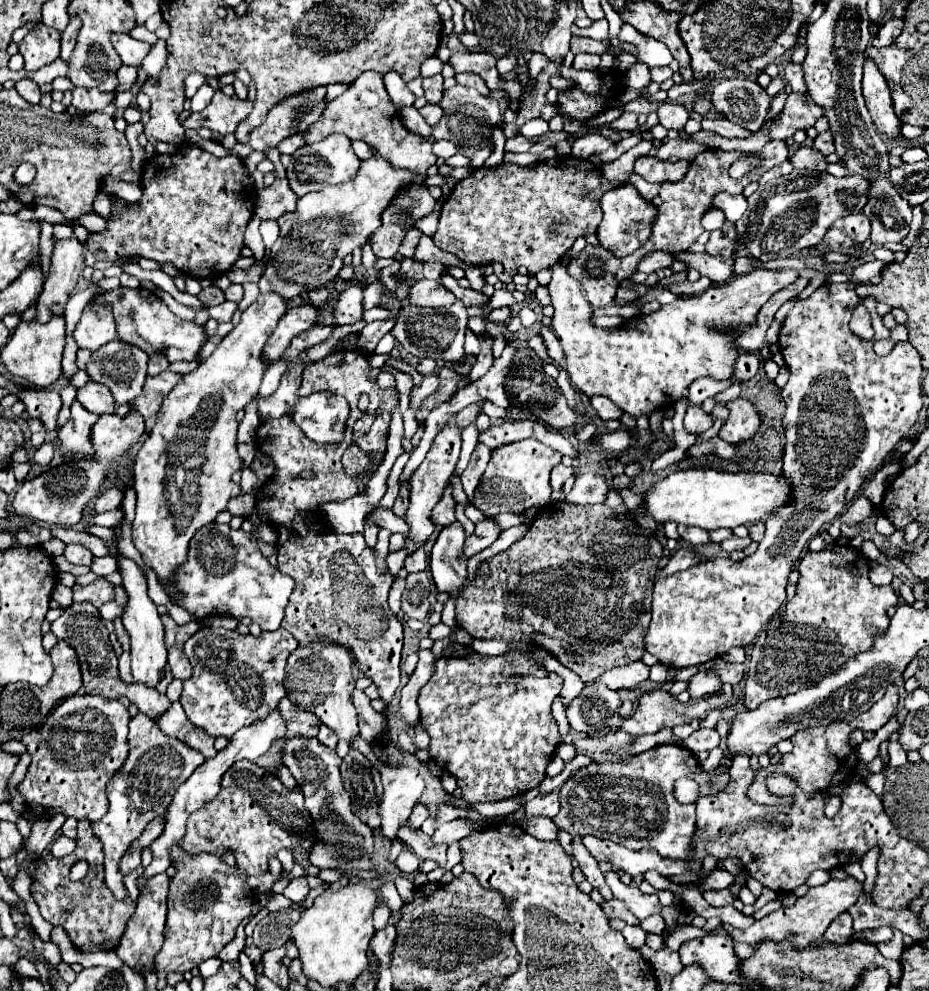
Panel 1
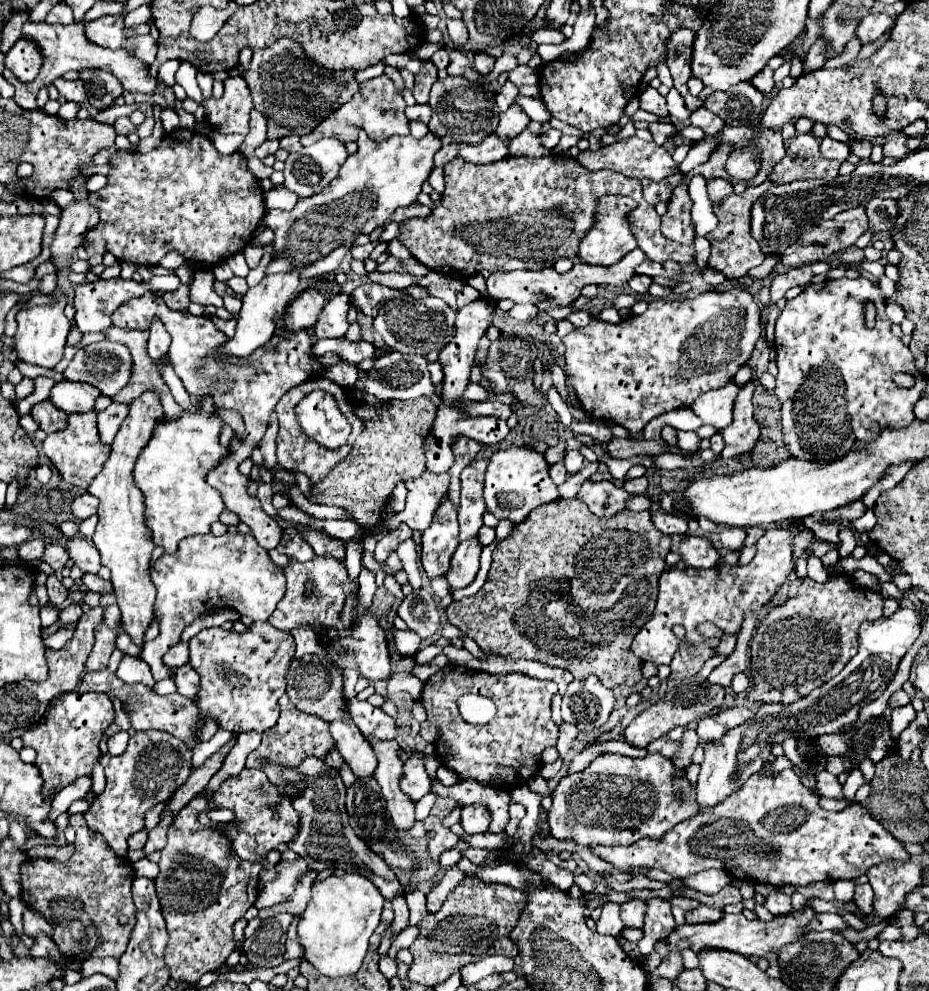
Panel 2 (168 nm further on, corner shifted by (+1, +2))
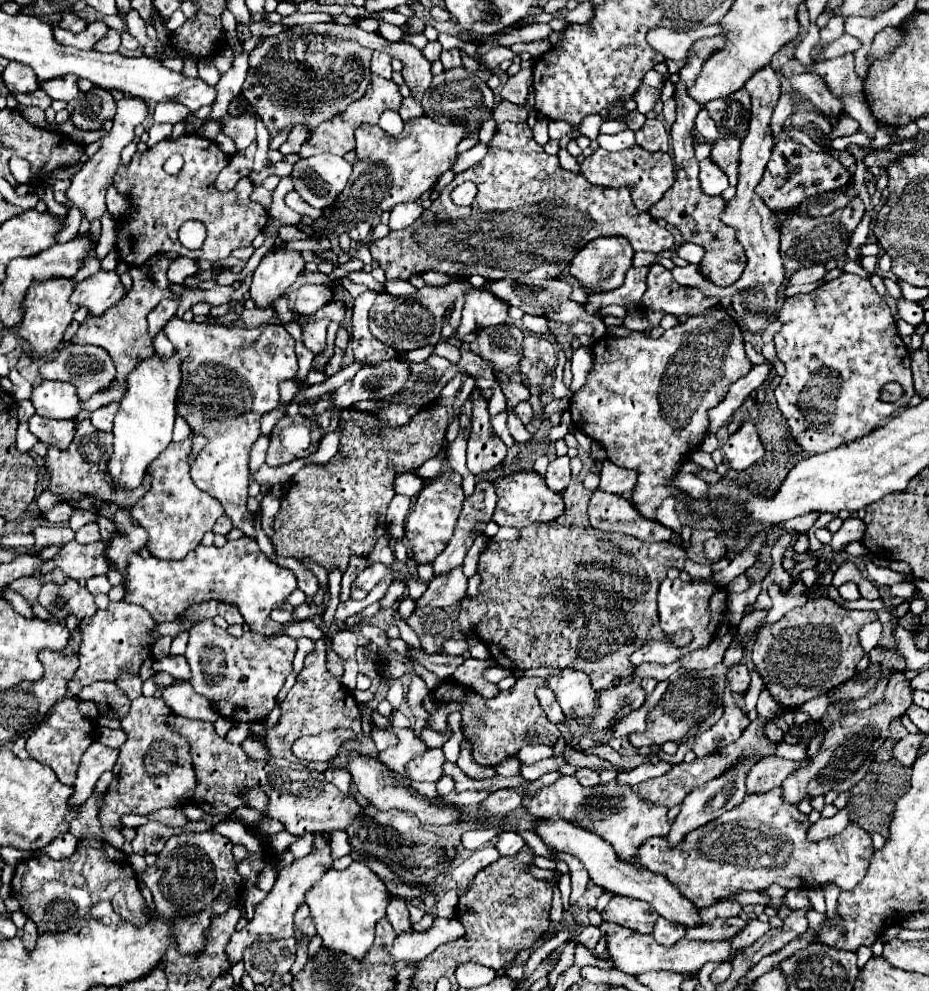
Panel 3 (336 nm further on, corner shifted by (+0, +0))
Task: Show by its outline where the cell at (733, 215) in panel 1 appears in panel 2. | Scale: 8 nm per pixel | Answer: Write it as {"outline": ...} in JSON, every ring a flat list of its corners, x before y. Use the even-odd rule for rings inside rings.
{"outline":[[715,178,715,180,709,180,707,182,707,192,709,192,709,198,713,204,719,204,723,202,727,196,733,194,733,186,723,180,723,178]]}

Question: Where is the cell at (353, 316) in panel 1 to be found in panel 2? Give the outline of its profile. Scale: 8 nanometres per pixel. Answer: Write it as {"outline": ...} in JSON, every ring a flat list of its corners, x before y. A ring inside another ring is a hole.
{"outline":[[347,292,335,294,327,302,323,312,319,314,317,324,313,326,315,336,317,338,343,338,349,328,349,320,347,320,349,306,351,306,351,296]]}

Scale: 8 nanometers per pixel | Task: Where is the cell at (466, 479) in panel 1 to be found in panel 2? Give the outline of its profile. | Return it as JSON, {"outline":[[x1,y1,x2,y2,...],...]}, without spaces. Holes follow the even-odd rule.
{"outline":[[473,460,461,472,461,506,459,506,459,526,461,540,467,540,479,532,483,526,485,502,483,502,483,476,485,476,487,460]]}

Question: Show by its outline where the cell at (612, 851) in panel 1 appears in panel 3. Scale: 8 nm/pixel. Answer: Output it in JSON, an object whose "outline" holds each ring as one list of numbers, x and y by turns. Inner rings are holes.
{"outline":[[776,788,766,794,746,796,740,806,690,832,676,848,668,848,666,838,650,838,636,856,650,872,664,874,668,882,678,886,696,908,710,908,716,902,732,900,732,896,740,892,764,892,770,884,816,888,834,882,842,890,852,890,864,878,874,852,870,834,850,822,846,830,834,838,808,842,808,816,784,802,780,792,782,790]]}

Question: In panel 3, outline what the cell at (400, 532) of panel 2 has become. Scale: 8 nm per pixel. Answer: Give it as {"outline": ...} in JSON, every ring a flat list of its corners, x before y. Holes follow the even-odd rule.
{"outline":[[376,562,376,564,372,564,370,568,366,568,366,570,354,580,354,586,370,592,388,572,390,572,390,568,386,568,384,564,378,564,378,562]]}

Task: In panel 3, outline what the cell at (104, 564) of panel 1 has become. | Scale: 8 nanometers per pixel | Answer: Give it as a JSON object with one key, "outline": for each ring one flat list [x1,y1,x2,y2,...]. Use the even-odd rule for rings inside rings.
{"outline":[[76,540,68,542,60,548,60,552,44,564,40,574,50,574,54,568,60,568,68,578,88,580,98,574,108,572,108,564,104,558,104,542,94,544,78,544]]}

